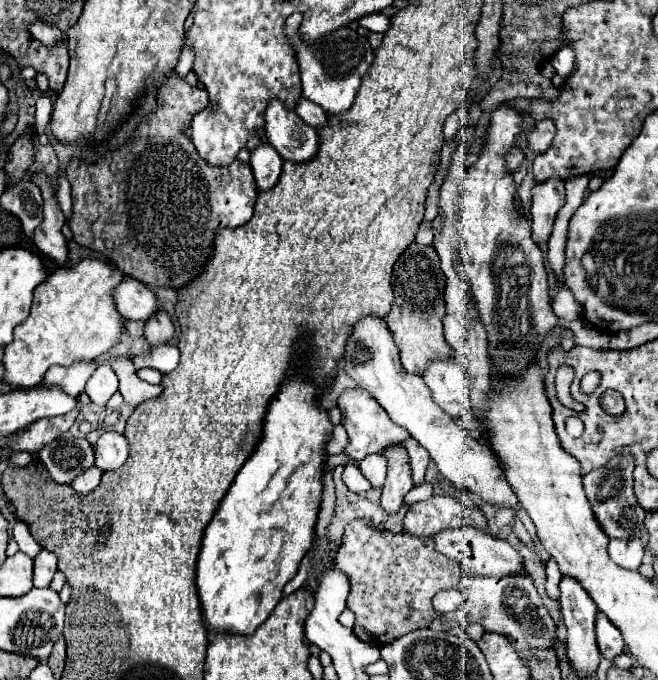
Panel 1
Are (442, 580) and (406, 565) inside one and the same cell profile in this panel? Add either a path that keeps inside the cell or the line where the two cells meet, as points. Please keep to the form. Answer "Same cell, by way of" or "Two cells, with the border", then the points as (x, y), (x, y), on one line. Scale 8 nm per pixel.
Same cell, by way of (445, 578), (428, 569)

